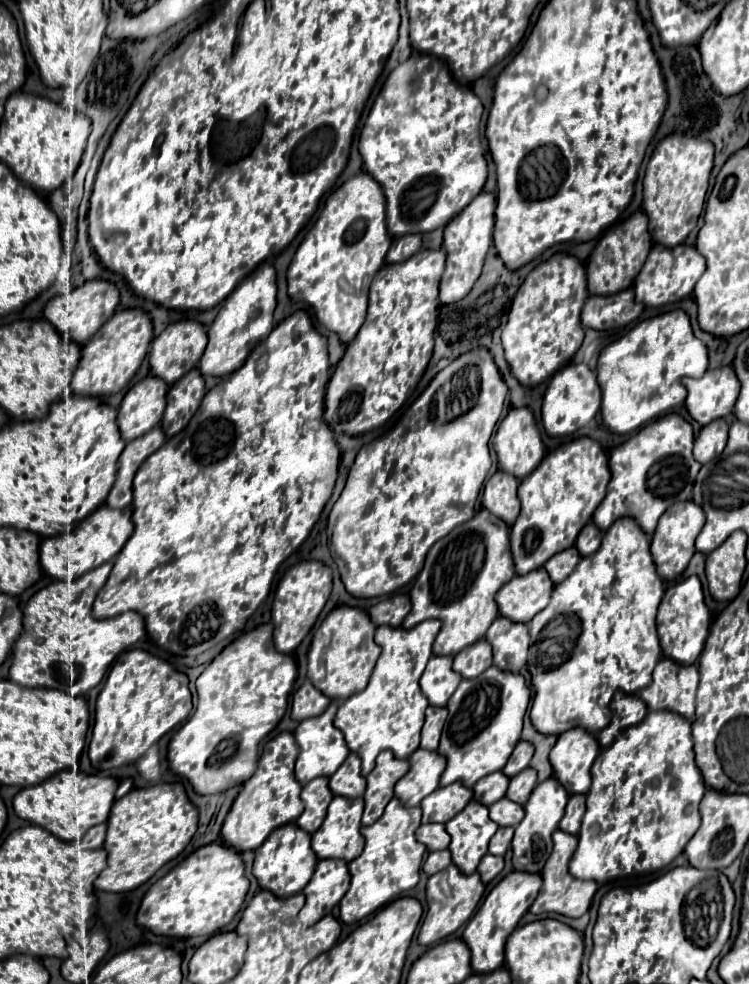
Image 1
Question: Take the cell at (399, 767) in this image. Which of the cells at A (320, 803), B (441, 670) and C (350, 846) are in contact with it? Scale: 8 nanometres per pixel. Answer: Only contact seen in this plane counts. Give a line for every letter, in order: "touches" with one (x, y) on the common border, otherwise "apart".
A: apart
B: apart
C: touches (363, 810)

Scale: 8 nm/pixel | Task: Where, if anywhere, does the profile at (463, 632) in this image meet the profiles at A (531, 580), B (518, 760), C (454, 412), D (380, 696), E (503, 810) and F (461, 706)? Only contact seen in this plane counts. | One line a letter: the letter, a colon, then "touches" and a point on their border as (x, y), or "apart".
A: touches (497, 592)
B: apart
C: touches (438, 540)
D: touches (426, 620)
E: apart
F: apart

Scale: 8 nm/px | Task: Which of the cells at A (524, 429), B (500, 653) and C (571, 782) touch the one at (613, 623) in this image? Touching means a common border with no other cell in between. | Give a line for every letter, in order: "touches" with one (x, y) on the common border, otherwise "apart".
A: apart
B: touches (529, 645)
C: touches (578, 727)

